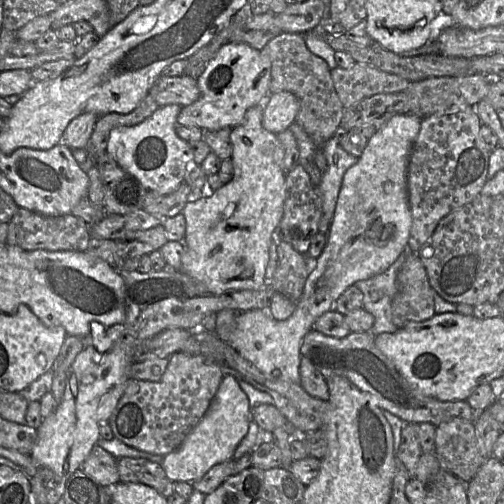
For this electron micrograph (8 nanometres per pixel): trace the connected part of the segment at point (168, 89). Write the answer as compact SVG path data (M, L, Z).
M161 75L149 92L159 107L165 105L188 106L200 97L197 79L181 75Z

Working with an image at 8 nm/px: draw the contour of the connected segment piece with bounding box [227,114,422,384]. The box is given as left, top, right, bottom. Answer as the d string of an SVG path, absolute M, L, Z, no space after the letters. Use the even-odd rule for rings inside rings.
M398 114L391 117L371 137L363 153L358 157L358 161L346 171L327 234L326 246L322 254L313 260L313 268L306 279L302 296L296 301L293 314L285 320L276 320L266 306L245 311L237 317L235 330L227 343L265 377L299 383L301 343L304 336L313 329L315 320L332 310L338 297L349 286L385 271L407 250L412 226L407 175L410 155L420 131L421 119L413 114Z

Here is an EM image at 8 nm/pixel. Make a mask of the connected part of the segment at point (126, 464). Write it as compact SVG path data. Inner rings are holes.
M122 457L116 459L119 482L148 485L166 498L175 493L174 482L167 477L160 464L145 458Z

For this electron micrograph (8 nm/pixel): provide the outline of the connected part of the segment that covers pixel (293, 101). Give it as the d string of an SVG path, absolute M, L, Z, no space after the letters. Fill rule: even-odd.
M288 91L271 93L263 111L262 125L274 134L281 133L296 121L300 102L296 95Z

